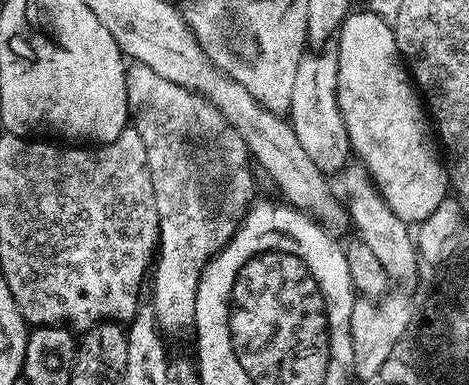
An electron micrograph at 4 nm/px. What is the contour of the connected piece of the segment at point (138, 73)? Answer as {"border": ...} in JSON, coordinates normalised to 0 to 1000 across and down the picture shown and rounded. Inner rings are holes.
{"border":[[[288,161],[271,169],[269,244],[279,330],[290,332],[294,348],[303,348],[303,369],[311,369],[311,410],[320,431],[320,462],[328,473],[328,525],[337,535],[341,629],[337,662],[328,675],[333,722],[320,732],[328,764],[320,787],[333,805],[333,834],[352,865],[384,862],[390,852],[412,849],[422,732],[437,691],[490,631],[495,610],[512,590],[520,553],[542,527],[542,416],[520,361],[433,249],[399,239],[371,213],[328,192],[320,171]]]}

